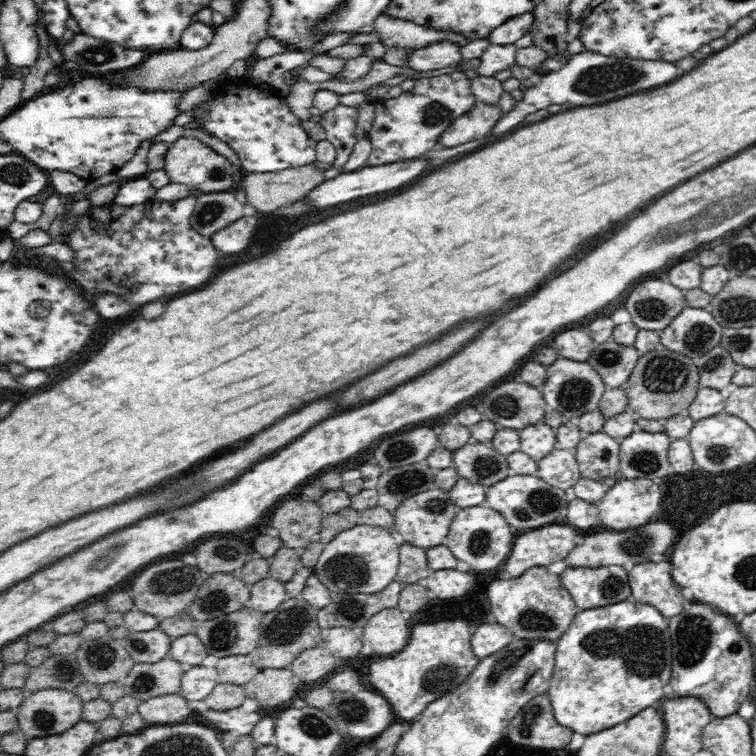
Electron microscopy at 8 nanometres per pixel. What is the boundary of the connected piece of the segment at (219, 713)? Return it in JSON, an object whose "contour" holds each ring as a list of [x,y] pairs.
{"contour":[[[231,708],[222,710],[208,710],[206,720],[210,720],[214,726],[222,731],[236,733],[240,735],[250,735],[252,728],[258,724],[260,714],[256,712],[242,712],[242,708]]]}

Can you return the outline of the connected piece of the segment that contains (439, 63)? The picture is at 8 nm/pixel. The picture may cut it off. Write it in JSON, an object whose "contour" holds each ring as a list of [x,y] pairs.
{"contour":[[[450,41],[430,44],[408,55],[409,66],[422,72],[456,66],[464,60],[460,51],[460,45]]]}

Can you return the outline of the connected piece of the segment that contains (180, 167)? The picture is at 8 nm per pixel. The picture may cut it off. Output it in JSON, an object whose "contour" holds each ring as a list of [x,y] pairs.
{"contour":[[[184,136],[170,144],[165,154],[163,168],[169,176],[170,182],[189,184],[203,193],[217,193],[228,191],[234,179],[232,179],[232,163],[204,142],[194,139],[192,136]]]}

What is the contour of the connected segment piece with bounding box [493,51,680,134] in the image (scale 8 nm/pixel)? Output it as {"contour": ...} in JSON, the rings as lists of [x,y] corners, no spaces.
{"contour":[[[583,51],[568,58],[563,68],[558,71],[547,71],[540,75],[537,85],[530,87],[524,93],[524,98],[518,101],[508,116],[501,118],[494,126],[494,134],[510,132],[514,126],[524,122],[526,114],[534,114],[552,104],[574,104],[574,106],[590,106],[604,104],[614,98],[630,96],[638,90],[646,90],[652,86],[662,86],[678,78],[678,70],[674,62],[665,60],[644,60],[642,58],[622,58],[621,56],[604,56],[599,52]]]}

